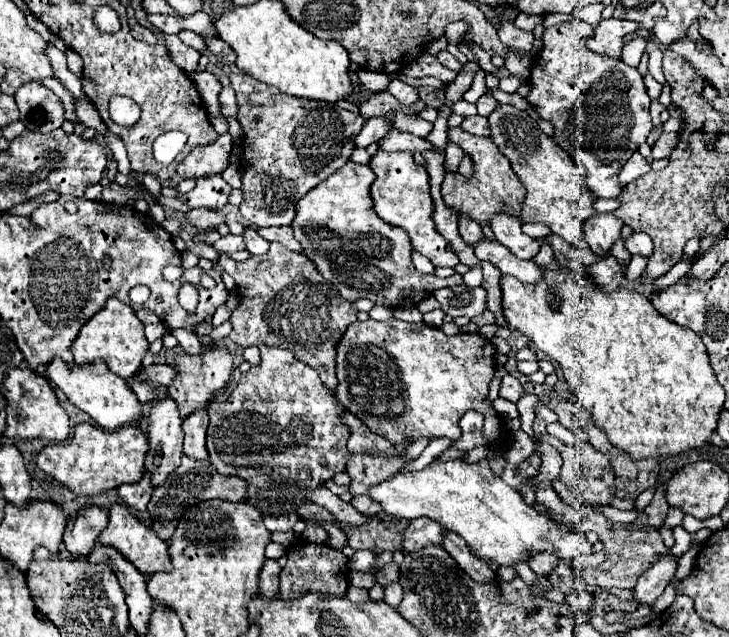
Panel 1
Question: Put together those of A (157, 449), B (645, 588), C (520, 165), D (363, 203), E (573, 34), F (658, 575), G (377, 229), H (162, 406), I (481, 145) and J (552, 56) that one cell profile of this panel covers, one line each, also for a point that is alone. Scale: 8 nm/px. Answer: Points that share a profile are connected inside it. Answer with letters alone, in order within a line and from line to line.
A H
B F
C
D G
E J
I

